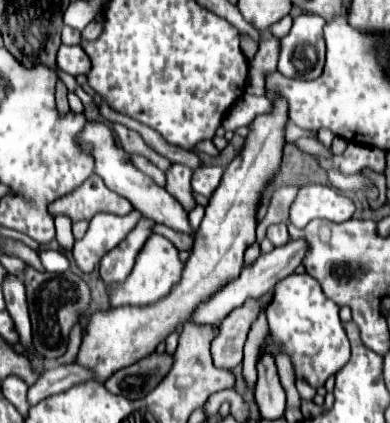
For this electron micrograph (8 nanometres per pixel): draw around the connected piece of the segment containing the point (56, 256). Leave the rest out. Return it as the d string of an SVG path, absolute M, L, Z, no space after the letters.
M42 250L40 252L40 260L42 266L46 268L46 272L66 272L70 268L70 260L66 258L66 254L58 252L58 250Z

